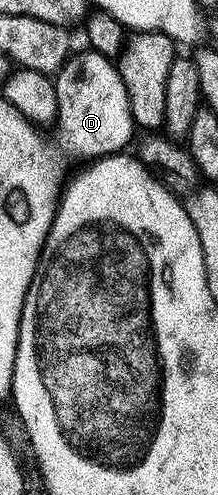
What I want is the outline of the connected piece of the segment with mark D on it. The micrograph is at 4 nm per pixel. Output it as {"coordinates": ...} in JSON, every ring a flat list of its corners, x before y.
{"coordinates":[[93,50,85,51,75,51,58,69,54,89,58,99,58,140,64,151,83,156,83,161,90,162,95,158,121,153,130,135,136,132,136,125,115,61]]}

